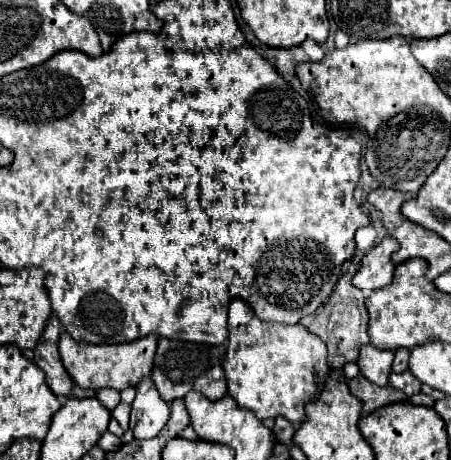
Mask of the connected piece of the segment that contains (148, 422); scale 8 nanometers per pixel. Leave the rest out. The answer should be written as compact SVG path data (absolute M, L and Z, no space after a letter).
M145 377L137 385L137 397L131 405L131 431L135 439L153 439L169 419L169 405L157 393L153 379Z

